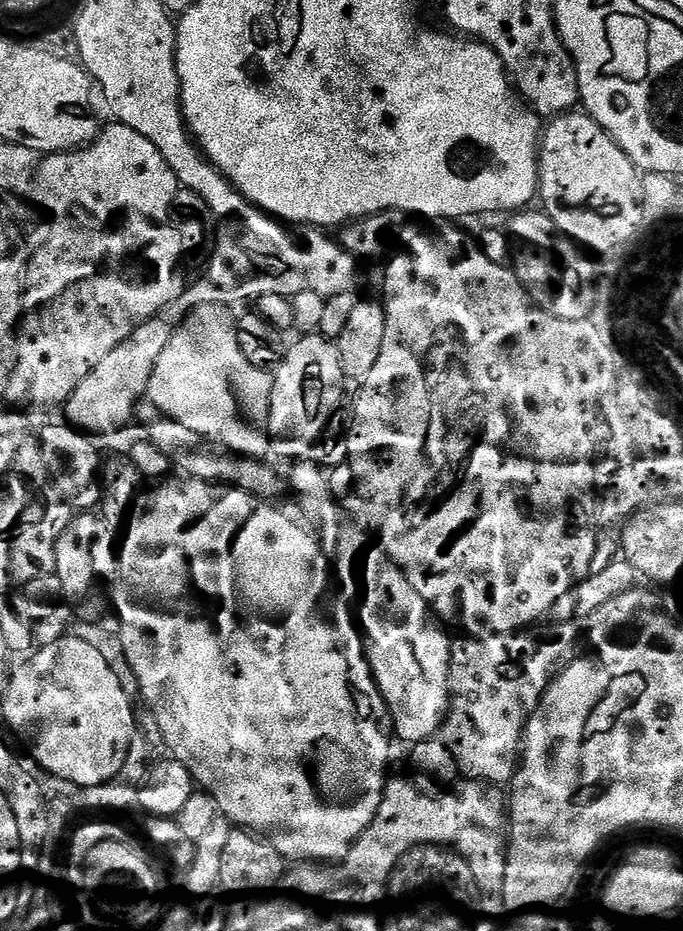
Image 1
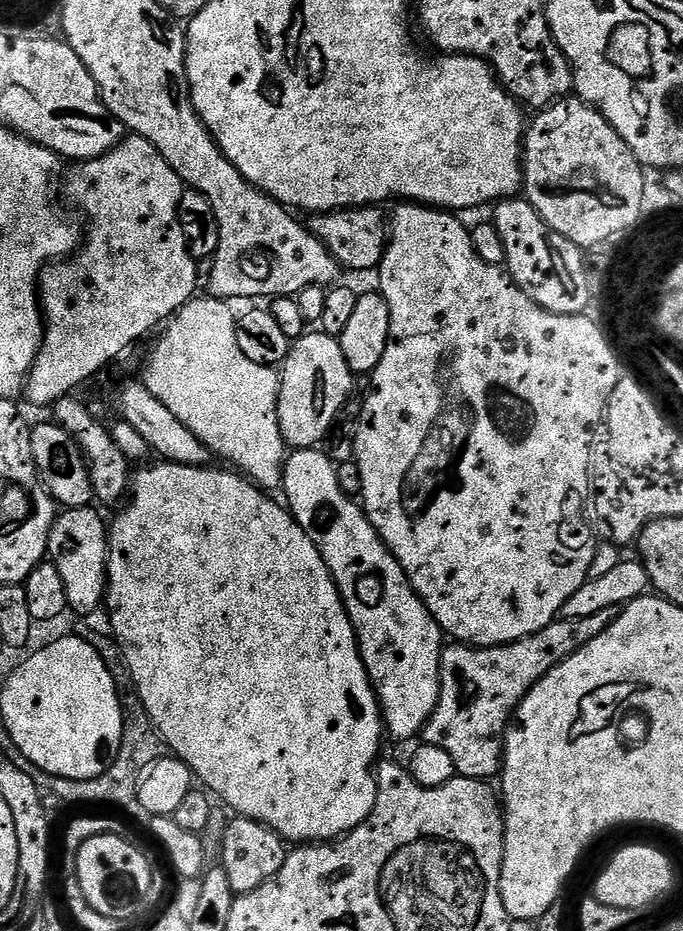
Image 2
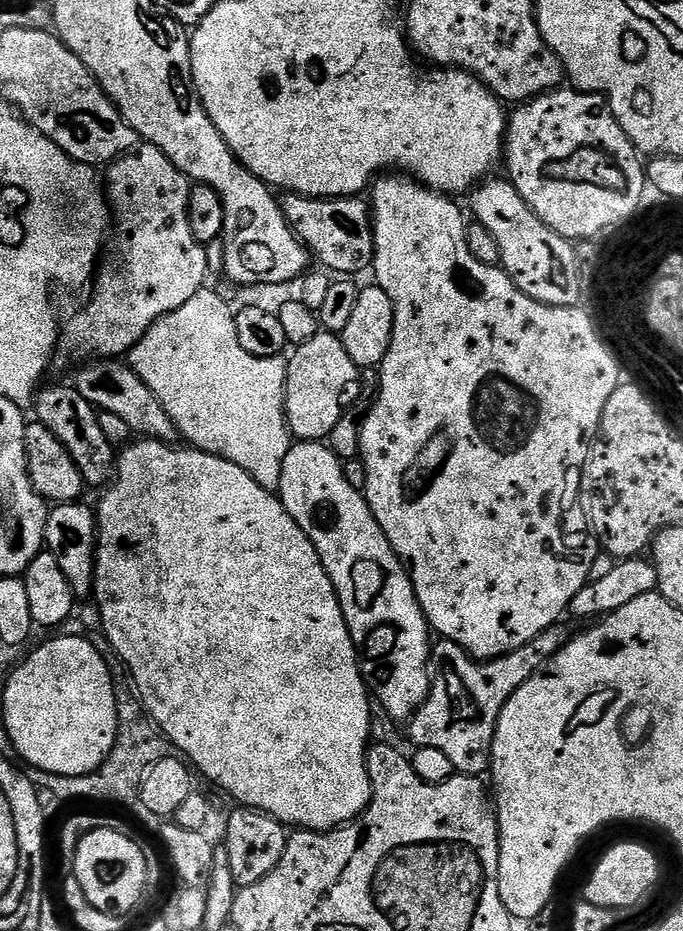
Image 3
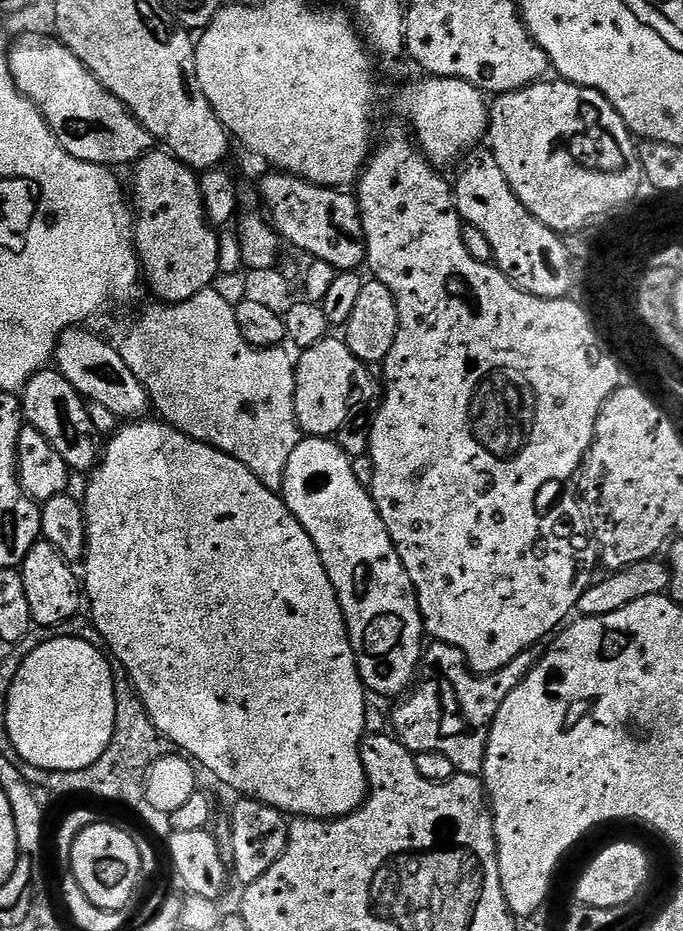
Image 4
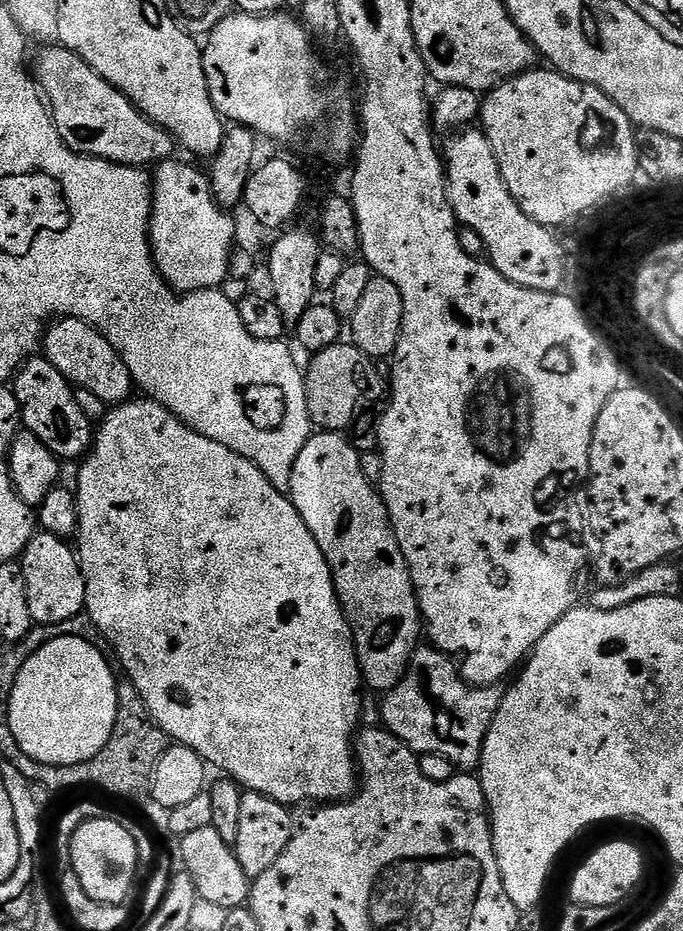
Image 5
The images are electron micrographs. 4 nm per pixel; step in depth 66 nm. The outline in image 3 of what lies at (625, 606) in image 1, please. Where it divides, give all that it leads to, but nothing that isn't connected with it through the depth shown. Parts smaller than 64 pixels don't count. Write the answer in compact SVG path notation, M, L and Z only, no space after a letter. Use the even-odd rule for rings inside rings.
M547 628L526 646L486 661L475 660L453 640L437 639L430 660L440 669L435 669L432 690L407 725L407 739L417 748L442 750L459 775L483 777L492 763L492 743L502 706L562 647L558 629Z

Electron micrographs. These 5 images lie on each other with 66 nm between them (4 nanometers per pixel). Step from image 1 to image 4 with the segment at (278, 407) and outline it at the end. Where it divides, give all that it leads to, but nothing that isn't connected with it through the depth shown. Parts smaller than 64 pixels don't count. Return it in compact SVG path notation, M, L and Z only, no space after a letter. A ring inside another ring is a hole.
M326 338L314 346L303 349L299 353L296 365L296 421L300 423L301 433L308 436L322 436L325 438L335 437L336 431L346 422L348 413L353 407L352 395L356 392L356 383L368 376L369 369L361 365L354 354L345 346L343 339Z

